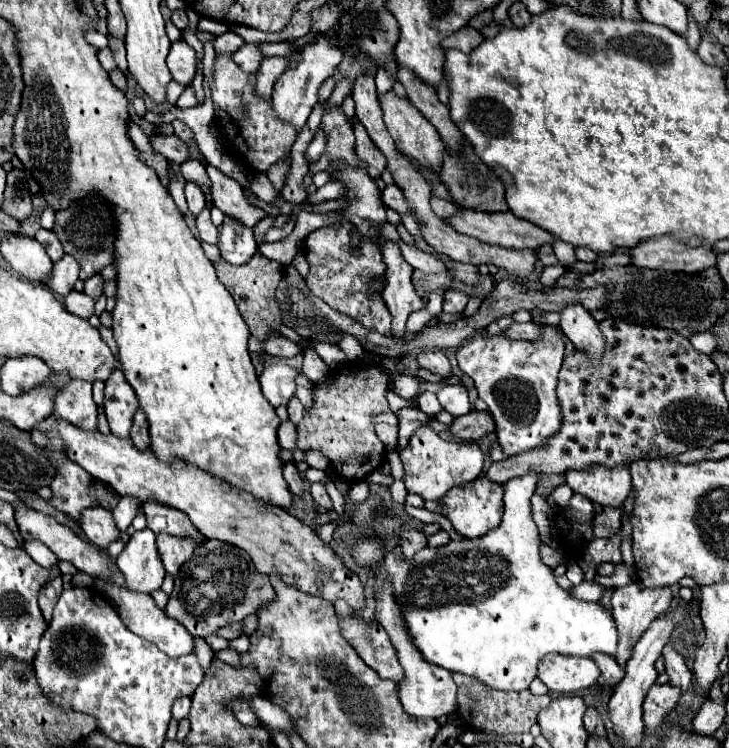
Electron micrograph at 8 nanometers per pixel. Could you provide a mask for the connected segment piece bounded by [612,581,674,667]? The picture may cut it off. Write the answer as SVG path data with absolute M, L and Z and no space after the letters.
M628 583L624 587L616 587L614 593L612 593L612 615L618 623L618 629L620 629L620 657L616 657L616 661L624 667L626 661L628 661L628 649L632 649L630 643L636 643L642 633L650 627L650 623L660 617L660 613L666 613L670 611L670 603L672 603L674 595L672 595L672 589L670 587L656 587L656 589L648 589L640 583Z

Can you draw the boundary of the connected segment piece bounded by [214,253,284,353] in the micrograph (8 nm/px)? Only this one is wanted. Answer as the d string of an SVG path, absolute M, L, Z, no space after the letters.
M256 253L256 257L252 257L252 261L248 265L230 265L226 261L220 261L214 265L216 267L216 273L218 273L218 279L224 283L224 287L230 291L232 299L236 301L238 305L238 311L240 315L244 317L248 329L250 329L250 351L258 351L258 353L264 353L262 351L262 343L264 343L264 337L268 333L274 331L272 325L276 323L282 323L280 321L280 307L276 305L276 299L274 299L274 291L278 287L278 281L282 279L284 275L284 267L276 261L270 261L266 257L262 257L260 253Z

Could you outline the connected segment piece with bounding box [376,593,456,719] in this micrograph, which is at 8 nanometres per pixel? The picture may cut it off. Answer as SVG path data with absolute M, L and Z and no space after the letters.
M384 593L376 605L376 617L380 617L382 627L388 631L402 669L406 673L406 679L398 685L398 695L404 705L404 711L412 717L424 717L424 719L438 719L440 715L450 715L456 711L456 683L452 679L452 673L448 669L442 669L438 665L428 665L428 661L420 661L420 653L408 645L408 637L404 637L404 625L400 625L400 617L396 617L396 605L392 605L392 593Z

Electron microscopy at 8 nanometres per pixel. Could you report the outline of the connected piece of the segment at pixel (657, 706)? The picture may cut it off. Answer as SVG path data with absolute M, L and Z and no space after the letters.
M654 683L644 699L644 723L648 727L648 731L654 731L664 715L668 715L676 703L680 699L680 689L676 689L674 685L666 683L666 685L660 685L660 683Z

